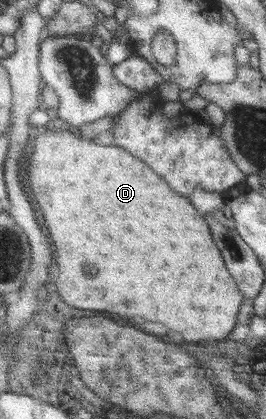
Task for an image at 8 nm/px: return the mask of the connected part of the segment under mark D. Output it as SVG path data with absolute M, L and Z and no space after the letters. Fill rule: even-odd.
M68 130L55 131L54 133L39 133L35 141L31 142L30 158L25 161L25 179L31 183L29 187L33 189L31 195L35 197L34 203L37 203L41 217L51 233L51 239L55 243L55 251L57 251L57 267L59 267L59 291L61 297L77 307L77 309L89 309L89 311L109 311L109 313L119 313L125 317L135 317L141 315L149 321L157 321L157 323L165 323L169 329L183 333L183 340L191 344L204 345L206 340L221 340L222 342L233 333L237 319L239 319L239 311L243 307L245 301L245 293L239 288L237 280L231 275L231 271L225 265L225 259L217 247L217 243L213 241L211 229L207 218L202 214L194 203L191 203L187 196L179 195L177 191L173 191L167 185L166 179L159 175L149 164L137 158L128 149L119 147L107 140L83 137L75 135Z

